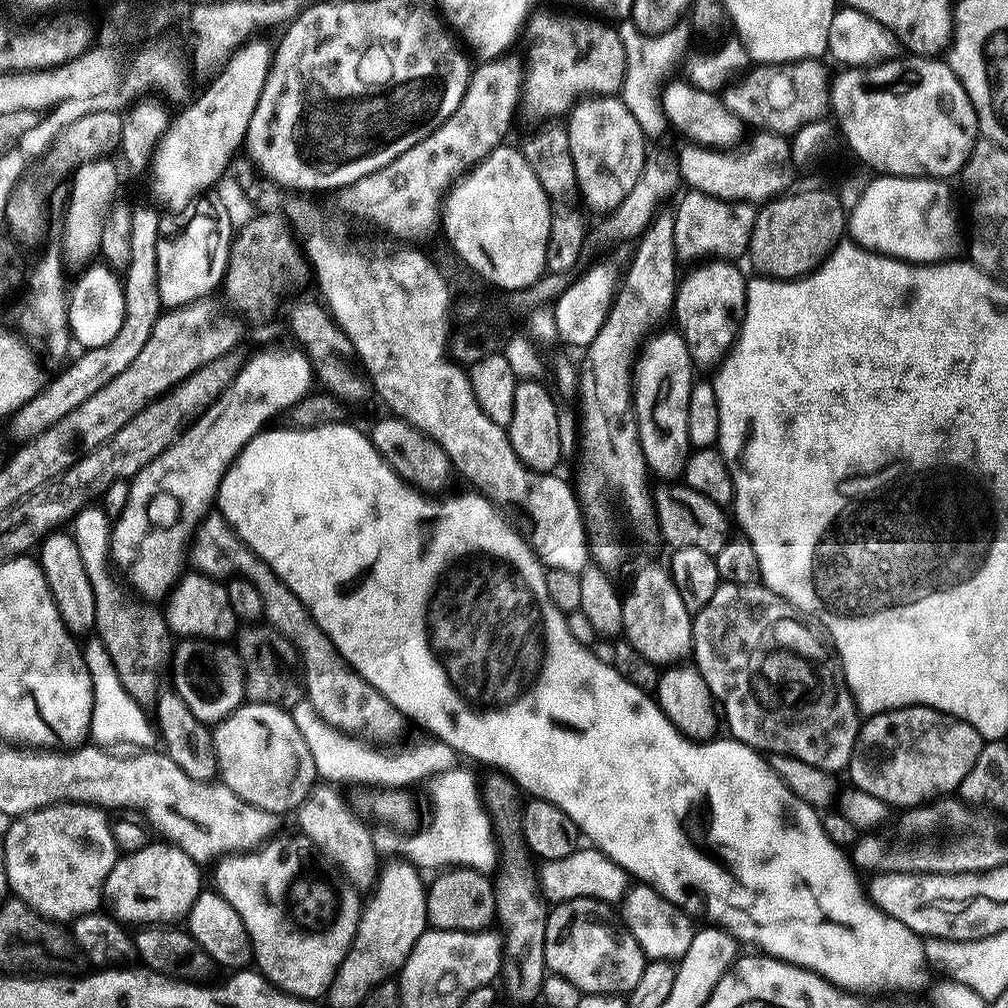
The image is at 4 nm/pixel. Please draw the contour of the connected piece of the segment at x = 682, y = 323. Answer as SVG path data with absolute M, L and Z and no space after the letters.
M713 259L693 267L696 269L679 281L674 303L675 327L684 337L693 365L709 369L719 365L731 353L740 334L744 307L748 305L748 280L736 267L735 263Z

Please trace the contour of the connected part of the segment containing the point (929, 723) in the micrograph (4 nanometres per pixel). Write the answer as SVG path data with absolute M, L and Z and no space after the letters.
M912 704L909 708L891 708L889 712L879 712L861 723L846 776L852 779L849 781L855 787L866 794L874 794L874 798L893 809L915 808L917 804L927 804L955 793L966 774L970 774L974 762L978 762L978 754L984 749L985 743L980 732L974 730L968 721L947 716L937 708L927 708L921 704Z

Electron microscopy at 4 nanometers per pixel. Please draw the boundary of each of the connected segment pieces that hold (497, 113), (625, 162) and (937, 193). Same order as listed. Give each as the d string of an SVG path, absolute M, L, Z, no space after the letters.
M500 58L495 60L483 61L479 66L480 69L471 73L468 90L462 100L462 106L452 117L439 128L439 130L428 140L434 150L434 179L436 188L450 188L455 178L462 176L473 164L479 164L485 160L490 153L505 143L504 135L508 132L508 123L512 120L512 111L515 110L516 104L521 103L522 89L524 87L525 69L520 68L520 64L516 60L506 60Z
M592 94L573 104L566 116L566 127L578 192L594 211L614 213L644 175L646 137L642 126L638 126L623 99Z
M877 175L876 180L868 180L864 193L855 197L846 228L851 239L862 248L890 256L898 260L907 260L918 264L940 262L949 255L952 239L956 236L956 208L952 205L952 192L940 178L921 178L918 176Z

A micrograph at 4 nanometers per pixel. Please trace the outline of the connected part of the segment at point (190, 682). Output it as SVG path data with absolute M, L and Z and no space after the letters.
M184 638L175 645L170 656L171 687L194 710L194 718L215 726L245 703L248 679L244 676L244 663L231 643L203 638Z

